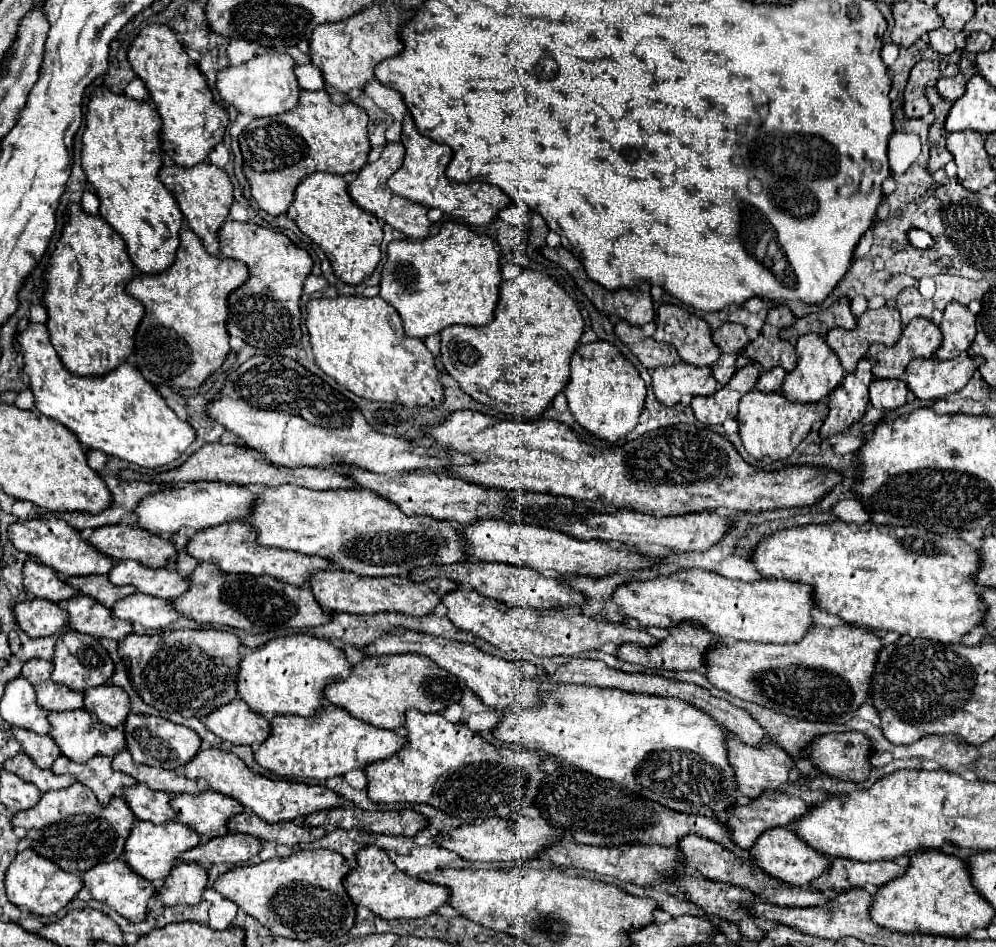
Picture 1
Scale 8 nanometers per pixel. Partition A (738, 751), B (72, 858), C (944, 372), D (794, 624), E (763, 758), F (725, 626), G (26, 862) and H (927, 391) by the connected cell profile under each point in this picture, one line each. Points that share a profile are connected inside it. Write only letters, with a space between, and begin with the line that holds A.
A E
B
C H
D F
G

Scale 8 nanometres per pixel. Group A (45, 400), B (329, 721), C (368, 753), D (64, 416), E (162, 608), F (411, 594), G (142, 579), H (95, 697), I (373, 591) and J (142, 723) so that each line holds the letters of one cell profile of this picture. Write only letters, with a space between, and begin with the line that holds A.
A D
B C
E
F I
G
H
J

